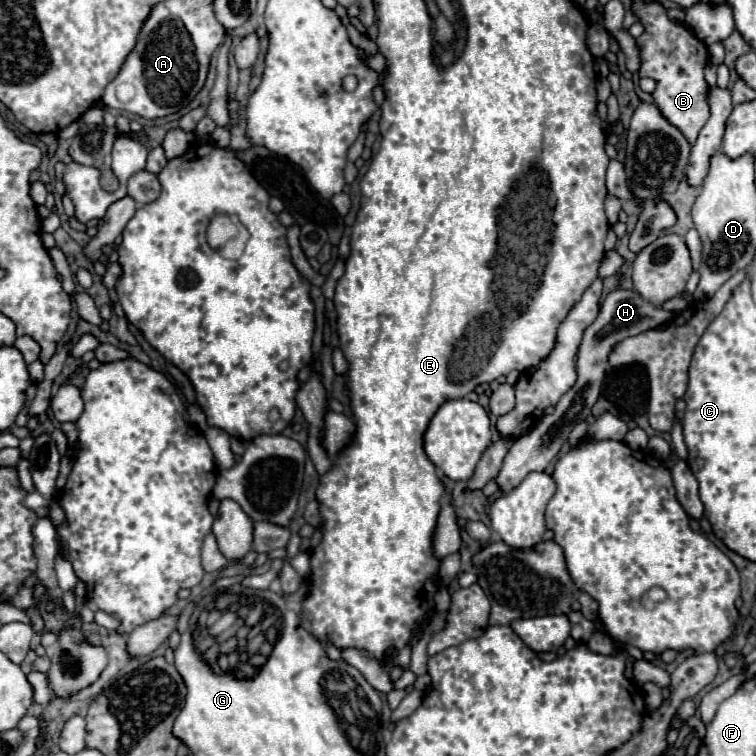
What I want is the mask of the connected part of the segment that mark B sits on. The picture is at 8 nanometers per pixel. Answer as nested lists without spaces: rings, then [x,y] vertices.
[[[638,3],[638,17],[644,25],[644,33],[636,39],[642,53],[640,77],[656,81],[654,101],[662,115],[676,125],[690,143],[696,141],[708,117],[708,83],[704,81],[704,69],[708,65],[708,47],[684,25],[668,19],[666,11],[656,3]]]

